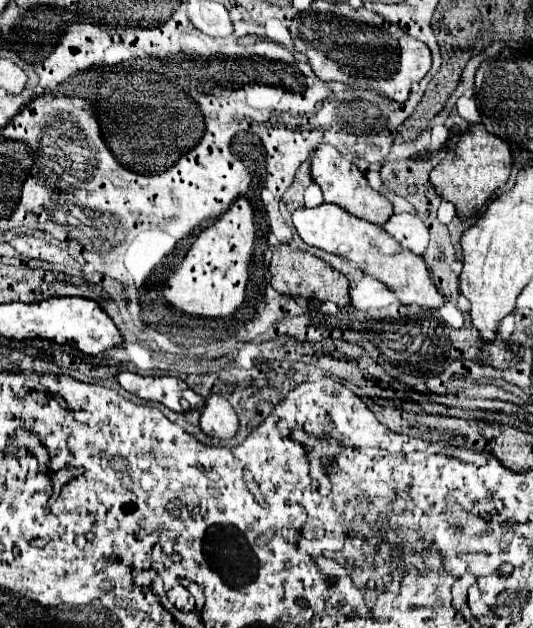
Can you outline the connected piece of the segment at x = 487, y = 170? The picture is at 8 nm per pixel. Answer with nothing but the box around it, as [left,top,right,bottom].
[430,123,510,219]

